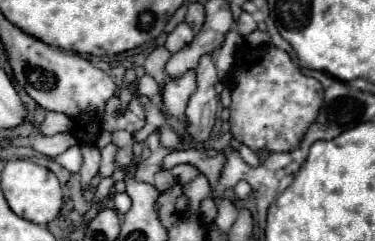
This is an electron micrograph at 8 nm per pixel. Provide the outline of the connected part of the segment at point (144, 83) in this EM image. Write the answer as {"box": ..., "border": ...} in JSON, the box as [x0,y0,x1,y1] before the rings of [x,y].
{"box":[137,73,159,99],"border":[[[145,73],[143,77],[137,79],[137,93],[139,93],[139,95],[145,95],[145,97],[149,97],[149,99],[153,99],[153,97],[159,95],[159,85],[155,83],[155,79],[153,79],[151,75]]]}

